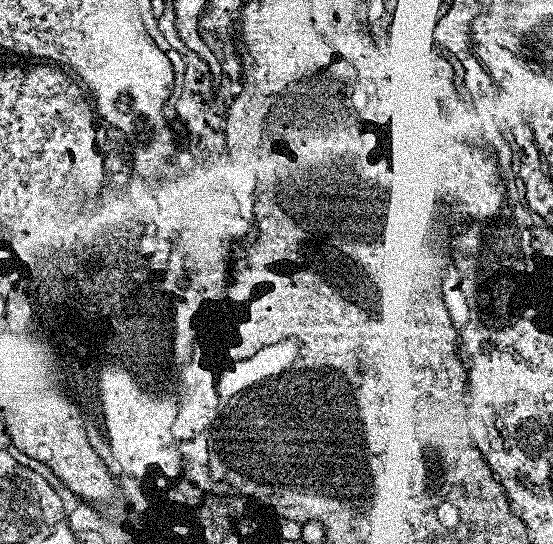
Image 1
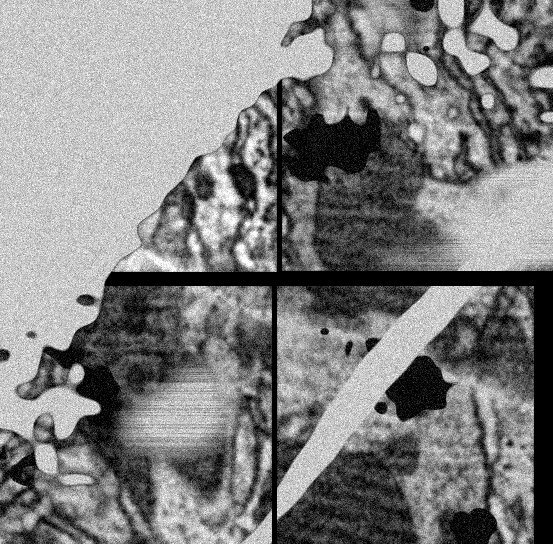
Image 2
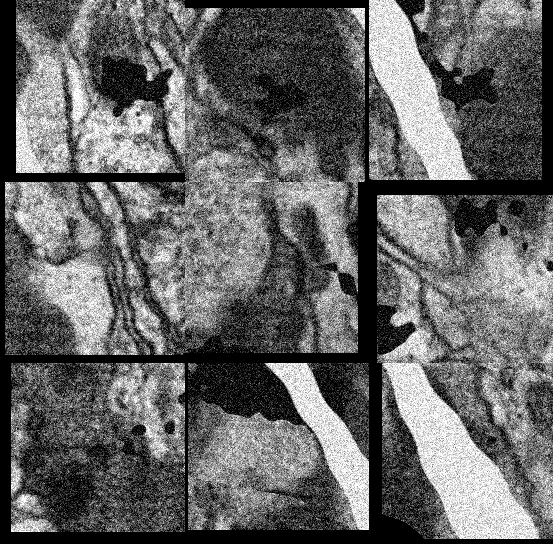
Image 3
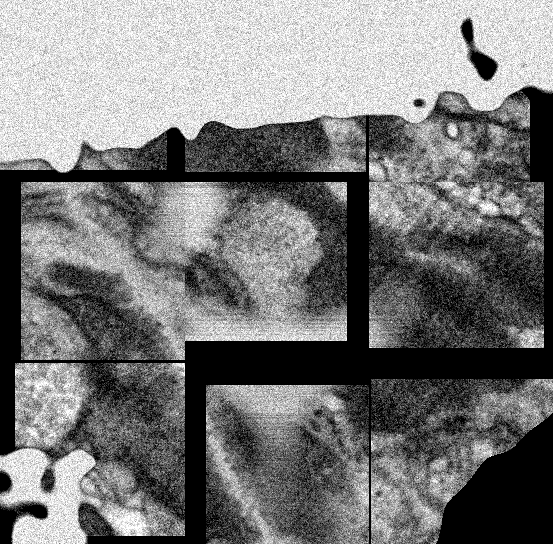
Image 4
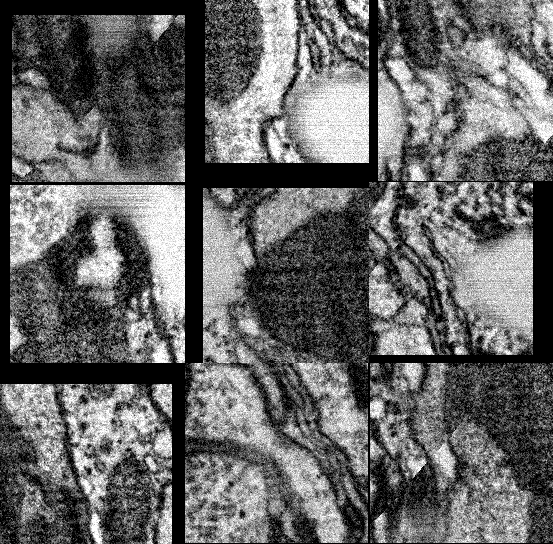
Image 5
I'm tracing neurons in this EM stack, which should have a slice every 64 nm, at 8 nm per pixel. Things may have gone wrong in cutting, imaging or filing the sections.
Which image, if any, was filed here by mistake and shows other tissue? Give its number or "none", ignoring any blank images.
none

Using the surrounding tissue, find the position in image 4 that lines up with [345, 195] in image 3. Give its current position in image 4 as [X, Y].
[64, 226]

